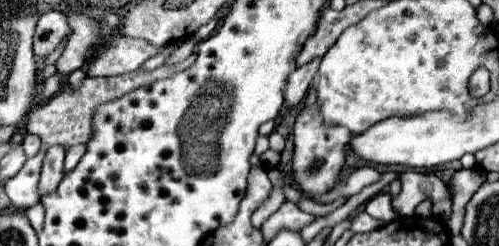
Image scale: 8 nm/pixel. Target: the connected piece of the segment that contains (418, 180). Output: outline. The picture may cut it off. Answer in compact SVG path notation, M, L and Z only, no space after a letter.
M403 172L401 174L401 192L393 198L393 210L397 216L413 216L417 204L421 204L425 198L433 200L433 214L439 220L449 220L451 212L451 200L447 196L447 186L441 178L435 174L423 174L423 172Z

